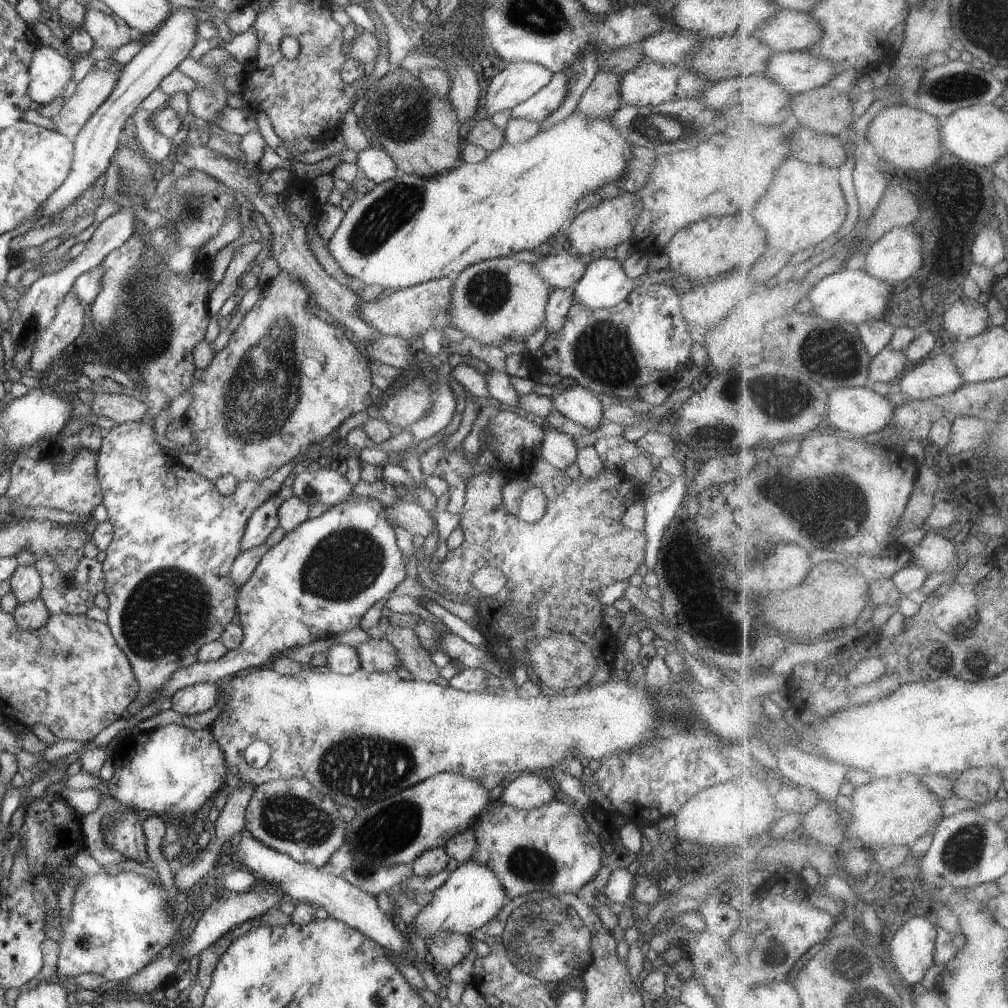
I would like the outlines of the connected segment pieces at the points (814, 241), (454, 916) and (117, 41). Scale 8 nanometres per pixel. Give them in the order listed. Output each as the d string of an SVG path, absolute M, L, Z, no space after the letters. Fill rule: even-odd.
M790 158L780 168L770 194L753 212L768 231L770 248L786 249L794 255L837 236L850 214L844 184L835 168Z
M472 860L459 864L454 872L448 874L444 884L432 894L430 904L421 907L414 921L417 935L423 941L444 931L471 938L473 930L491 921L509 900L494 871L489 866Z
M91 9L85 12L82 28L90 33L92 44L96 48L117 50L130 42L130 27L126 23L118 24L112 16L101 10Z

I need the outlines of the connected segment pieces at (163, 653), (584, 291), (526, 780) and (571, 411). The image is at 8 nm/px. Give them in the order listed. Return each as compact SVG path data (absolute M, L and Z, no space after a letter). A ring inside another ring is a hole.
M142 422L116 424L110 430L105 431L97 454L97 477L103 494L102 504L106 507L108 521L110 521L114 529L113 539L111 545L105 550L106 557L103 562L105 578L105 589L103 592L107 594L109 600L109 607L106 610L108 616L107 625L110 627L116 644L130 661L134 676L139 682L137 697L127 708L132 716L158 698L159 690L167 683L168 679L171 679L174 671L190 666L197 661L197 652L203 644L220 640L221 634L226 630L228 624L232 622L234 614L236 614L237 588L231 577L231 566L233 560L241 553L241 540L245 533L245 524L248 522L251 512L266 501L270 493L274 493L275 495L273 494L273 496L276 496L281 486L288 483L297 470L300 469L296 467L294 462L287 462L276 470L272 476L261 481L247 480L239 482L234 494L222 496L211 481L198 474L198 472L180 465L179 462L176 462L175 457L168 455L156 441L156 432L153 427L154 424Z
M602 257L587 264L584 276L574 285L573 295L578 303L589 309L615 307L641 281L630 278L618 259Z
M524 772L511 783L502 785L496 793L507 805L519 809L537 809L556 796L550 779L545 779L532 772Z
M566 382L554 388L554 397L551 399L554 408L588 428L595 431L605 420L603 420L603 405L594 391L578 384Z

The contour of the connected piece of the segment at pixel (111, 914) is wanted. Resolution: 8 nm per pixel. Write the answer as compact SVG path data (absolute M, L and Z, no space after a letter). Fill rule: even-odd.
M133 872L117 875L100 873L84 878L76 888L69 921L62 926L64 940L59 944L57 975L76 978L81 974L94 973L102 975L106 980L122 983L144 968L152 956L169 946L176 928L168 916L170 906L162 896L162 888L155 883Z

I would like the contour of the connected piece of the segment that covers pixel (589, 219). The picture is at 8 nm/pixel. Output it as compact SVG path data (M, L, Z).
M626 193L615 199L604 199L596 208L577 213L566 234L577 254L591 254L596 248L608 250L626 242L633 233L633 228L642 212L643 202L636 193Z

